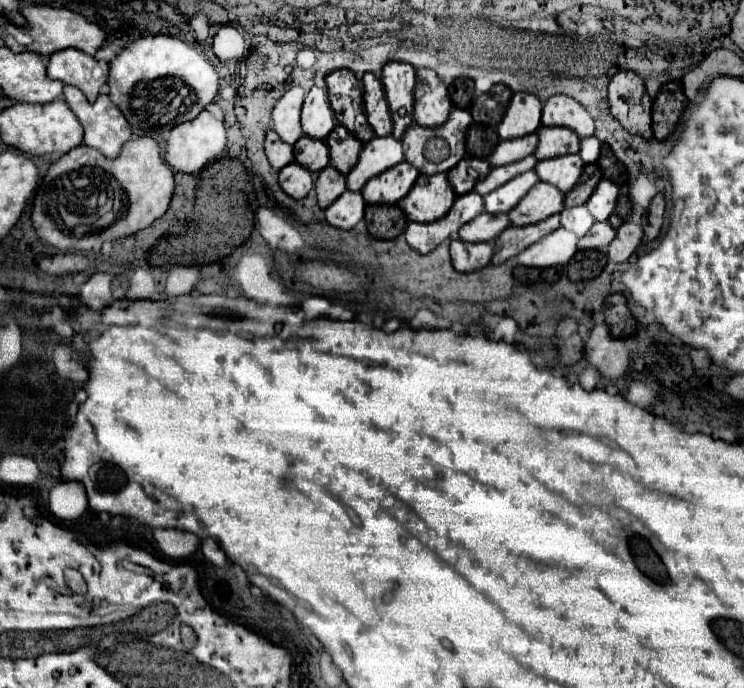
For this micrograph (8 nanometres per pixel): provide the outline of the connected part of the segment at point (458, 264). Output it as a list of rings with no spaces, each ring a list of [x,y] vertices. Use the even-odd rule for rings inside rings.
[[[452,241],[450,243],[450,255],[452,265],[460,273],[480,271],[492,261],[492,245],[490,243],[464,243],[464,241]]]

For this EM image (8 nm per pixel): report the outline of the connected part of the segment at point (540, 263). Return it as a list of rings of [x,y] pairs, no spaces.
[[[560,227],[552,235],[540,239],[540,243],[534,243],[532,247],[524,249],[518,255],[518,263],[526,267],[552,267],[568,263],[570,257],[576,253],[578,235]]]

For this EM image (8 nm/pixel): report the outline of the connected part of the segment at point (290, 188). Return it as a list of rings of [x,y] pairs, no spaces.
[[[296,161],[286,165],[280,171],[280,187],[292,197],[292,199],[304,199],[310,189],[314,187],[312,173],[304,167],[300,167]]]

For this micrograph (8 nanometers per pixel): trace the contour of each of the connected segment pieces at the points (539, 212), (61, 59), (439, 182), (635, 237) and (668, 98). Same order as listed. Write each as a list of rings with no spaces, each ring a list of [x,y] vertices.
[[[540,181],[508,213],[508,217],[514,225],[532,225],[544,221],[550,215],[560,213],[562,209],[564,209],[564,193],[558,187]]]
[[[64,49],[58,53],[52,53],[48,63],[48,77],[58,79],[66,85],[78,87],[90,103],[96,101],[96,97],[104,91],[106,79],[108,79],[108,63],[94,59],[92,55],[86,55],[76,49]]]
[[[446,173],[420,175],[412,191],[398,203],[410,221],[432,223],[452,209],[456,193],[452,191]]]
[[[624,223],[618,229],[618,235],[614,237],[614,241],[608,247],[608,257],[614,263],[624,263],[628,261],[628,257],[636,251],[636,247],[642,243],[642,227],[638,223]]]
[[[670,81],[666,83],[658,97],[654,99],[654,107],[652,107],[652,129],[654,129],[654,137],[664,141],[670,133],[674,133],[682,111],[688,107],[688,99],[684,95],[682,83],[680,81]]]

